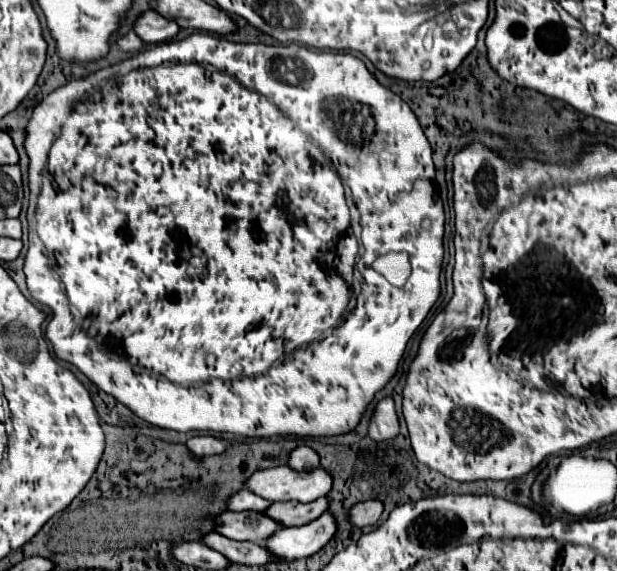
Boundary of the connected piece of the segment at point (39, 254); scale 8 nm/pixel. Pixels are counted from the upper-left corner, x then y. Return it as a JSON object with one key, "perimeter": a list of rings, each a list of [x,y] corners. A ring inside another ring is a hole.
{"perimeter":[[[193,34],[193,36],[189,36],[189,38],[185,38],[185,40],[173,40],[173,42],[167,42],[167,44],[161,44],[161,46],[155,46],[155,48],[151,48],[151,50],[145,50],[145,52],[141,52],[141,54],[139,54],[139,56],[135,56],[135,58],[131,58],[131,60],[125,60],[125,62],[123,62],[123,64],[119,64],[119,66],[113,66],[113,68],[109,68],[109,70],[101,70],[101,72],[95,72],[95,74],[91,74],[91,76],[87,76],[87,78],[85,78],[85,80],[73,80],[73,82],[69,82],[69,84],[65,84],[65,86],[61,86],[61,88],[57,88],[57,90],[55,90],[55,92],[51,92],[51,94],[49,94],[49,102],[45,102],[45,100],[41,100],[41,102],[39,102],[39,104],[37,104],[37,106],[35,106],[35,110],[33,110],[33,116],[31,116],[31,120],[29,120],[29,124],[27,124],[27,140],[25,140],[25,148],[27,148],[27,154],[29,154],[29,182],[31,182],[31,200],[29,200],[29,212],[27,212],[27,220],[29,220],[29,222],[35,222],[35,210],[37,210],[37,234],[39,234],[39,238],[41,238],[41,242],[43,242],[43,244],[45,244],[45,248],[43,248],[43,246],[41,246],[41,242],[39,242],[39,240],[37,240],[37,236],[35,236],[35,230],[33,230],[33,228],[35,228],[35,226],[31,226],[31,228],[29,228],[29,242],[31,242],[31,246],[29,246],[29,252],[27,252],[27,258],[25,258],[25,276],[27,276],[27,288],[29,288],[29,292],[31,292],[31,296],[33,296],[33,298],[35,298],[35,300],[37,300],[37,302],[41,302],[41,304],[45,304],[45,306],[49,306],[49,308],[51,308],[51,312],[53,312],[53,316],[51,316],[51,320],[49,320],[49,324],[47,324],[47,332],[45,332],[45,334],[47,334],[47,338],[49,338],[49,340],[51,340],[51,344],[53,344],[53,350],[55,350],[55,354],[57,354],[57,356],[59,356],[59,358],[61,358],[61,360],[65,360],[65,362],[71,362],[71,364],[75,364],[75,366],[77,366],[77,368],[79,368],[79,370],[81,370],[81,372],[83,372],[83,374],[85,374],[85,376],[87,376],[87,378],[89,378],[89,380],[91,380],[91,382],[93,382],[93,384],[97,384],[97,386],[99,386],[99,388],[101,388],[101,390],[105,390],[105,392],[107,392],[107,394],[111,394],[111,396],[115,396],[115,398],[117,398],[117,400],[119,400],[119,402],[121,402],[121,404],[125,404],[125,406],[129,406],[129,408],[131,408],[131,410],[133,410],[133,412],[135,412],[135,414],[137,414],[137,416],[139,416],[139,418],[143,418],[143,420],[147,420],[147,422],[149,422],[149,424],[153,424],[153,426],[161,426],[161,428],[169,428],[169,430],[177,430],[177,432],[189,432],[189,430],[209,430],[209,432],[233,432],[233,434],[241,434],[241,436],[261,436],[261,438],[267,438],[267,436],[277,436],[277,434],[295,434],[295,436],[333,436],[333,434],[345,434],[345,432],[351,432],[351,430],[355,430],[355,426],[357,426],[357,424],[359,424],[359,420],[361,420],[361,414],[363,414],[363,410],[365,410],[365,406],[367,406],[367,404],[369,404],[369,402],[371,402],[371,400],[373,400],[373,396],[375,396],[375,392],[379,392],[379,390],[381,390],[381,388],[383,388],[383,386],[385,386],[385,384],[387,384],[387,382],[389,382],[389,378],[391,378],[391,376],[393,376],[393,374],[395,374],[395,370],[397,370],[397,364],[399,364],[399,358],[401,358],[401,354],[403,354],[403,350],[405,350],[405,346],[407,346],[407,342],[409,342],[409,338],[411,338],[411,336],[413,336],[413,332],[415,332],[415,330],[417,330],[417,328],[419,328],[419,326],[421,326],[421,322],[423,322],[423,320],[425,320],[425,316],[427,316],[427,314],[429,314],[429,310],[431,310],[431,306],[433,306],[433,304],[435,304],[435,302],[437,302],[437,298],[439,298],[439,272],[441,272],[441,260],[443,260],[443,230],[445,230],[445,212],[443,212],[443,202],[441,202],[441,198],[439,198],[439,194],[437,194],[437,188],[435,188],[435,166],[433,166],[433,160],[431,160],[431,146],[429,146],[429,142],[427,142],[427,138],[425,138],[425,134],[423,134],[423,130],[421,130],[421,126],[419,126],[419,122],[417,122],[417,118],[415,118],[415,114],[413,114],[413,112],[411,112],[411,108],[409,108],[409,106],[407,106],[407,104],[405,104],[405,102],[403,102],[403,100],[401,100],[401,98],[399,98],[399,96],[397,96],[397,94],[393,94],[393,92],[391,92],[391,90],[389,90],[389,88],[385,88],[385,86],[381,86],[381,84],[379,84],[379,82],[377,82],[377,80],[375,80],[375,78],[373,78],[373,74],[371,74],[371,72],[369,72],[369,70],[367,70],[367,68],[365,68],[365,64],[363,64],[363,62],[361,62],[361,60],[359,60],[359,58],[357,58],[357,56],[353,56],[353,54],[341,54],[341,52],[315,52],[315,50],[309,50],[309,48],[305,48],[305,46],[299,46],[299,44],[285,44],[285,46],[267,46],[267,44],[241,44],[241,42],[229,42],[229,40],[225,40],[225,38],[217,38],[217,36],[211,36],[211,34]],[[309,116],[315,116],[315,118],[319,118],[319,119],[315,119],[315,120],[314,120],[314,121],[311,121],[311,120],[310,120],[310,119],[309,119]],[[351,229],[352,229],[352,230],[353,230],[353,234],[354,234],[354,235],[355,235],[355,237],[356,237],[356,238],[357,238],[357,240],[360,240],[360,236],[361,236],[361,244],[363,244],[363,248],[365,248],[365,254],[363,254],[363,258],[359,258],[359,260],[357,260],[357,254],[359,254],[359,244],[357,244],[357,240],[355,240],[355,238],[353,238],[353,234],[351,234]],[[253,238],[255,238],[255,244],[253,244],[253,246],[255,246],[255,250],[239,250],[239,248],[241,248],[241,246],[239,246],[239,242],[245,242],[245,244],[249,244],[249,242],[253,242]],[[221,242],[229,242],[229,244],[227,244],[227,246],[235,246],[235,250],[207,250],[207,252],[189,252],[189,260],[169,260],[169,254],[167,254],[167,252],[169,252],[169,246],[225,246],[225,244],[221,244]],[[385,252],[407,252],[407,254],[409,254],[409,258],[411,258],[411,276],[409,276],[409,280],[407,280],[407,284],[405,284],[405,286],[403,286],[403,290],[389,290],[389,284],[390,284],[390,285],[393,285],[393,284],[391,284],[391,283],[389,283],[389,280],[385,280],[385,278],[383,278],[383,276],[381,276],[381,274],[377,274],[377,272],[375,272],[375,270],[373,270],[373,268],[371,268],[371,264],[373,264],[373,260],[375,260],[375,258],[377,258],[377,256],[381,256],[381,254],[385,254]],[[355,262],[357,262],[357,270],[359,270],[359,274],[361,274],[361,292],[359,292],[359,296],[357,296],[357,304],[355,304],[355,308],[353,308],[353,310],[345,310],[345,314],[343,314],[343,310],[341,310],[341,308],[345,308],[345,306],[347,306],[347,302],[349,302],[349,296],[351,296],[351,294],[349,294],[349,288],[351,288],[351,280],[353,280],[353,270],[355,270]],[[321,332],[329,332],[329,334],[327,334],[327,336],[325,336],[325,338],[323,338],[323,340],[318,340],[318,339],[319,339],[319,337],[320,337],[320,333],[321,333]]]}

